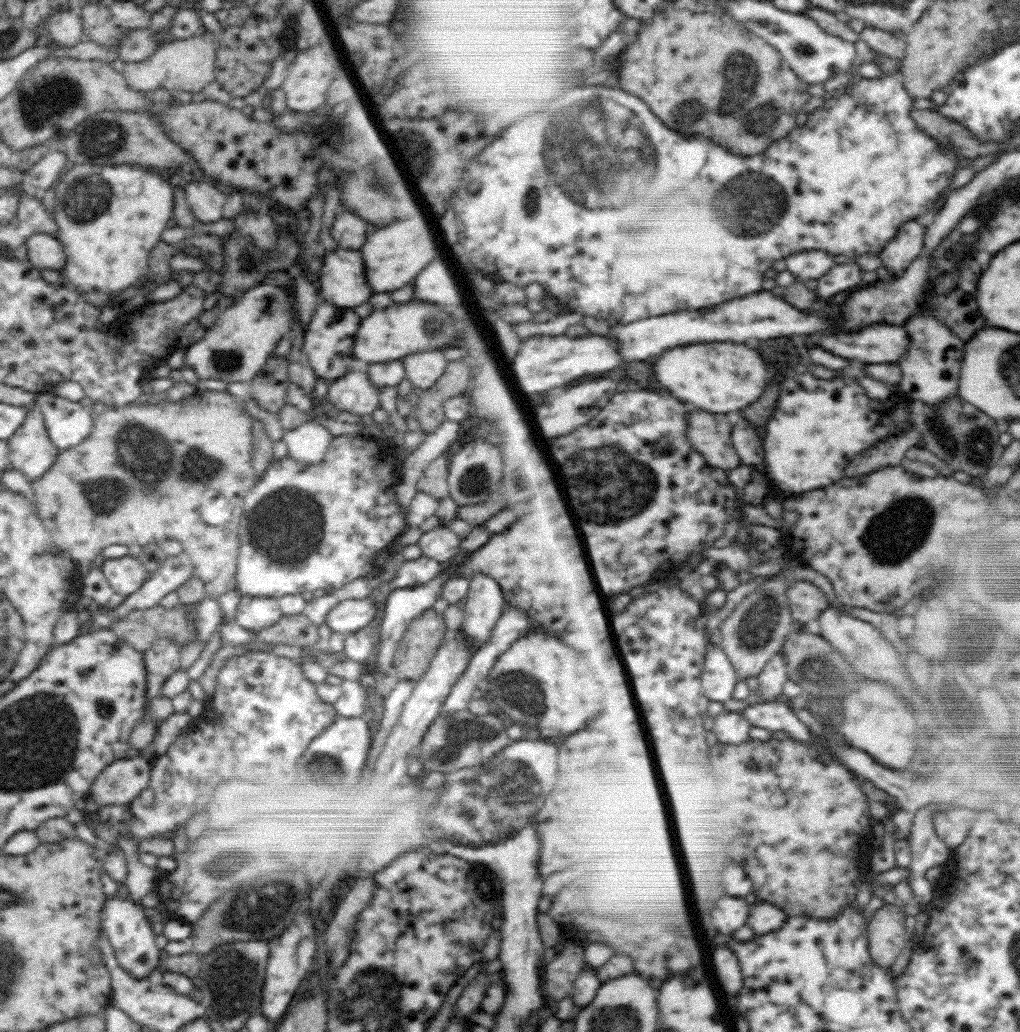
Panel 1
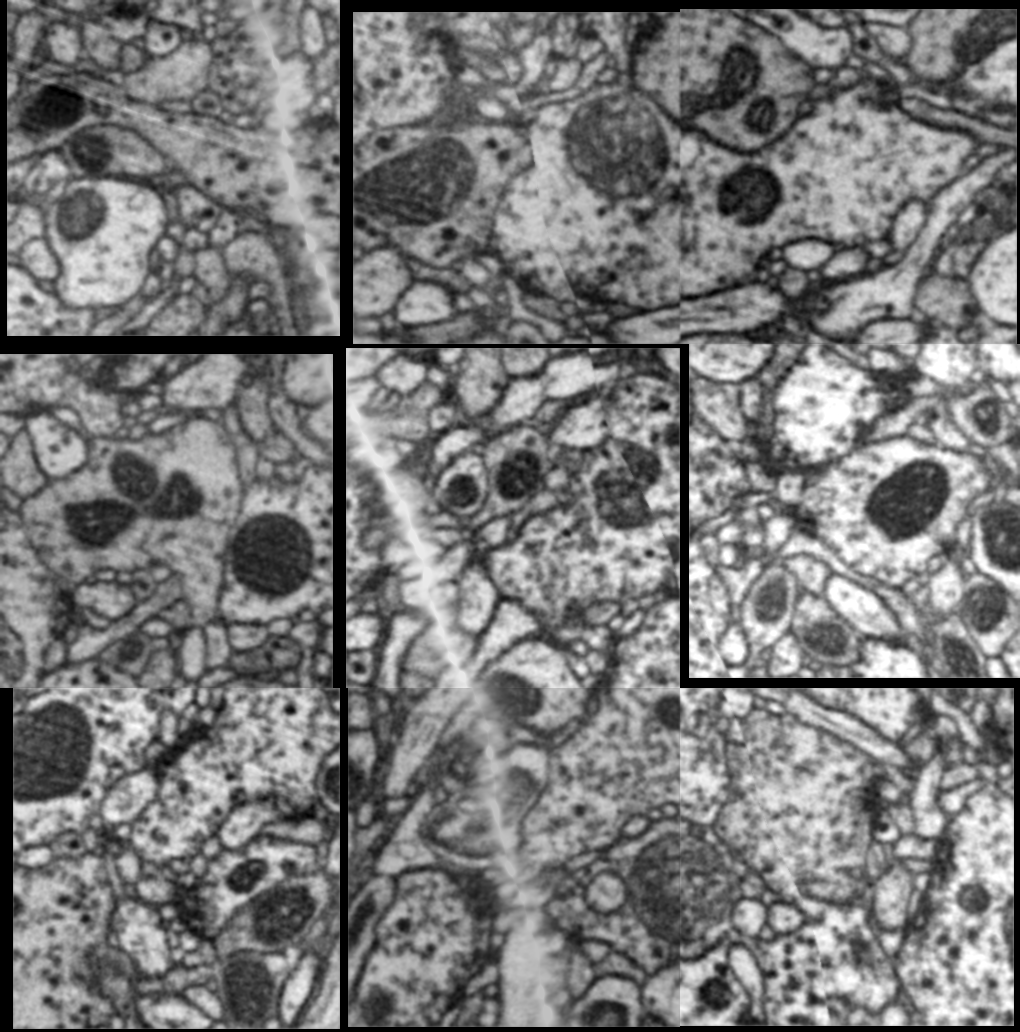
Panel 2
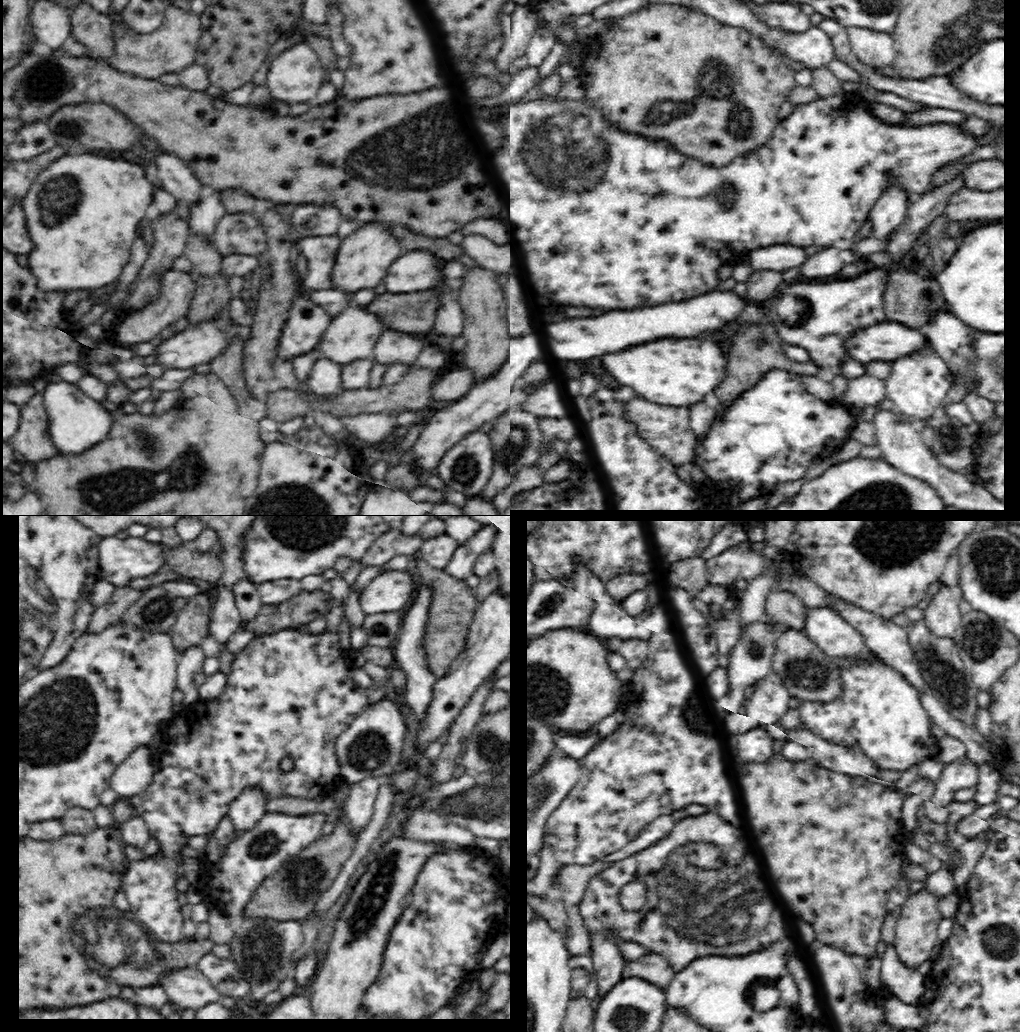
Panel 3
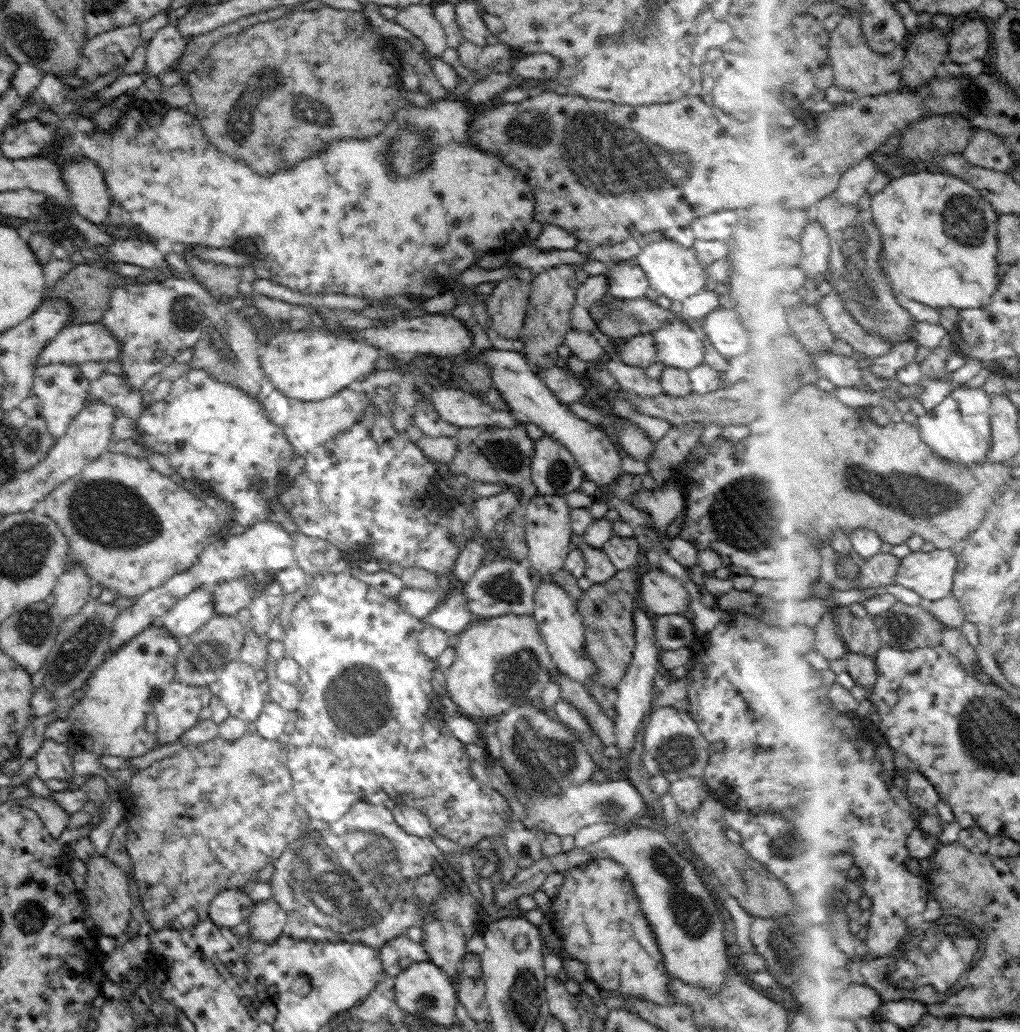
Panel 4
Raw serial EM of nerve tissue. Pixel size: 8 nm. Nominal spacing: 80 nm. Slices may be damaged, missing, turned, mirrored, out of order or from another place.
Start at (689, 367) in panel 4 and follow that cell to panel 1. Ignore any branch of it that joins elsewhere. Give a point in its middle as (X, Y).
(384, 337)

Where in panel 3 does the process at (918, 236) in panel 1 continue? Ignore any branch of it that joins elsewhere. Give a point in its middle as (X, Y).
(887, 214)

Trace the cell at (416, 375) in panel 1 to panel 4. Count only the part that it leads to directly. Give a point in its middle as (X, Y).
(640, 351)

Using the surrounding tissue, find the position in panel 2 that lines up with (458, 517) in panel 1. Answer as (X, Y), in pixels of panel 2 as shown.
(444, 528)

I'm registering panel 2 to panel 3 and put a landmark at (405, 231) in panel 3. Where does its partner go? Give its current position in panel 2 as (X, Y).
(408, 264)

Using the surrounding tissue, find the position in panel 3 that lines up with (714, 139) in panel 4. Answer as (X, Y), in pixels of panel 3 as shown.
(316, 132)

